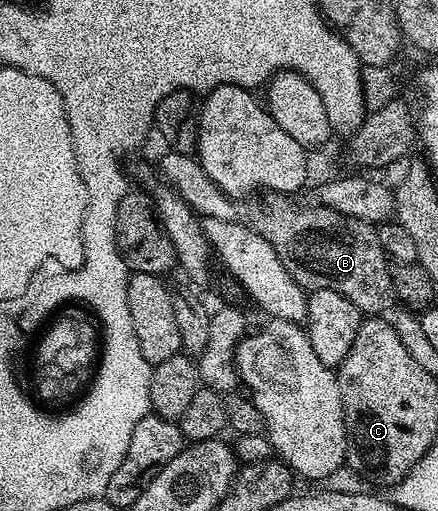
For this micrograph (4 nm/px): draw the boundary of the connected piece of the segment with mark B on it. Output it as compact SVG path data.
M271 194L266 199L267 240L277 250L285 270L304 290L336 290L365 316L381 316L394 307L397 297L392 267L378 241L376 225L322 206L316 207L315 216L311 216L309 209L298 208L287 194Z

